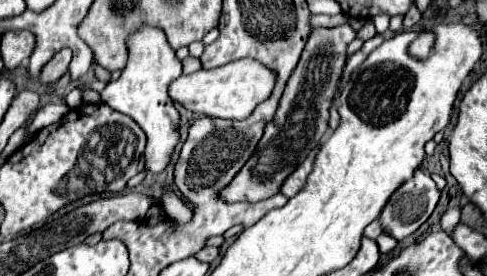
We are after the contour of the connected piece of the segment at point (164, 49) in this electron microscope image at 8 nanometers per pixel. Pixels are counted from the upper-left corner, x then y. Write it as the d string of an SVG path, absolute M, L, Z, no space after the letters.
M138 27L128 37L128 61L122 69L122 75L118 81L108 83L100 91L100 101L110 105L112 109L132 117L148 137L146 145L146 169L152 173L164 171L164 167L170 161L172 149L178 143L178 121L180 115L174 107L174 101L168 95L168 85L182 75L182 63L176 57L174 49L170 47L164 31L160 27Z

